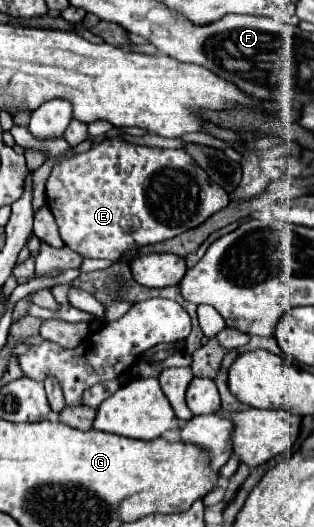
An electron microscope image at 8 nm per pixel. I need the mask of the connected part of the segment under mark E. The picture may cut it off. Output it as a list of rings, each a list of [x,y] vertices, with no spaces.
[[[119,137],[103,139],[89,151],[61,161],[51,171],[45,193],[47,205],[59,225],[63,243],[81,257],[111,261],[119,261],[119,257],[133,249],[133,245],[141,247],[181,235],[229,205],[229,195],[225,189],[213,183],[209,175],[205,175],[205,171],[197,167],[183,149],[145,147],[127,143]]]

